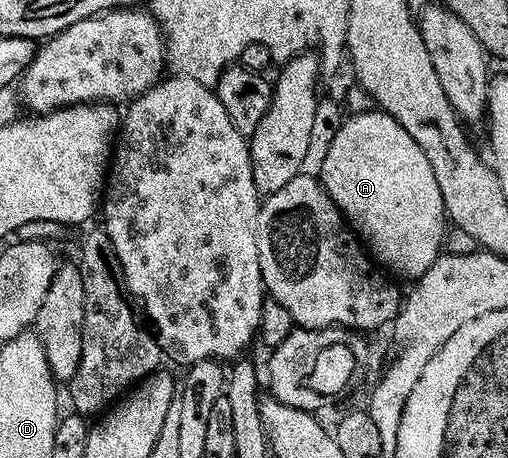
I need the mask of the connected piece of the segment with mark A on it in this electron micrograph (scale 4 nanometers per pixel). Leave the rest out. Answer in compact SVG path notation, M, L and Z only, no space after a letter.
M372 112L361 113L358 117L353 118L350 116L344 122L344 125L335 137L335 144L331 146L331 152L327 155L327 163L323 163L323 171L319 180L328 191L330 199L333 200L339 207L339 211L345 216L349 228L353 230L361 244L371 254L374 262L378 266L384 267L390 274L398 273L399 276L406 277L409 283L416 283L420 281L423 275L427 275L427 271L431 271L431 267L435 267L435 263L443 255L441 244L445 241L445 225L447 226L443 191L439 191L439 183L435 180L435 171L431 171L431 159L427 159L427 155L423 155L423 147L419 147L419 143L415 143L415 139L411 139L408 131L390 113Z

